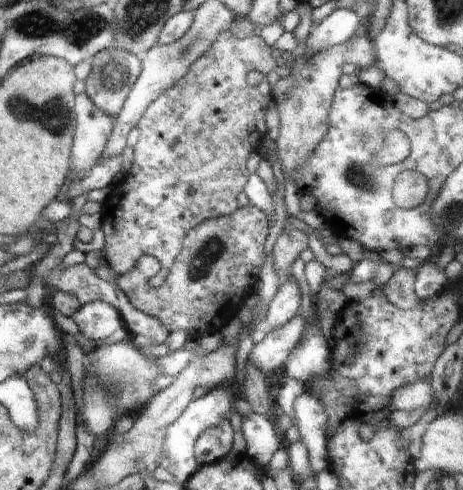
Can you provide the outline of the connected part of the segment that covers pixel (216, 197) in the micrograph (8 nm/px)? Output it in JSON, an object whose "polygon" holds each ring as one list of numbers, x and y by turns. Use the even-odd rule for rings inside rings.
{"polygon":[[231,32,220,33,212,47,188,69,178,85,164,91,148,105,138,121,140,135,133,147,132,166,122,173,119,183,111,186,111,194,101,211,100,227,105,235,102,257,116,276,132,271,138,259,147,255,154,263,148,283,160,287,182,249,186,233,202,225,206,219,230,215,239,208,237,197,249,178,248,157,254,151,260,151,267,137,264,115,272,101,271,73,274,66,272,47,260,36,239,39],[250,71,266,76,260,87,246,81]]}

